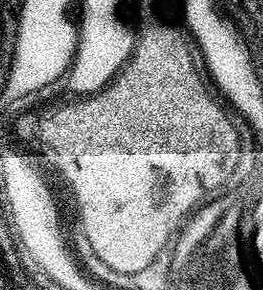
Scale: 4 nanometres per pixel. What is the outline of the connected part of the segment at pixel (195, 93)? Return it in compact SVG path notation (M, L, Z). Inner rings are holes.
M149 18L141 27L137 26L133 51L116 77L104 89L88 96L78 97L70 106L59 107L50 118L45 118L41 122L41 138L53 149L53 154L61 165L61 174L69 181L69 186L73 189L73 198L77 201L78 212L81 213L80 229L84 231L87 240L91 240L91 248L95 248L95 256L99 256L99 260L106 262L109 267L115 268L115 272L144 274L147 264L155 260L160 249L170 245L171 239L181 229L186 219L206 201L205 193L208 190L217 190L221 185L222 189L230 181L232 173L235 172L235 166L241 159L241 138L233 126L233 118L225 115L226 107L224 105L221 107L209 95L210 87L199 69L194 47L186 31L180 25L177 26L172 26L165 18ZM93 222L97 225L97 230L91 229Z

